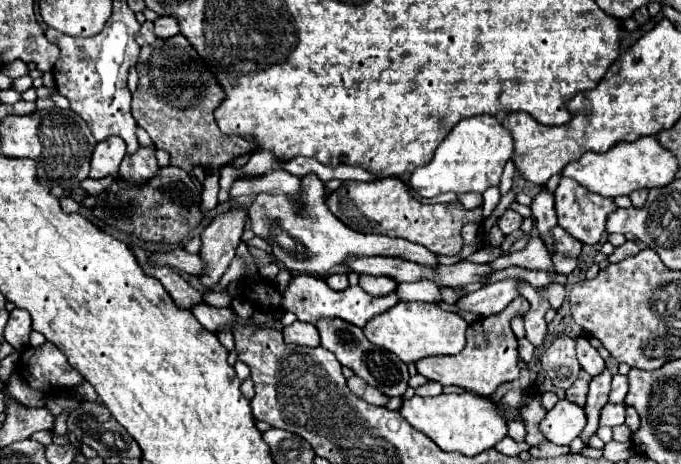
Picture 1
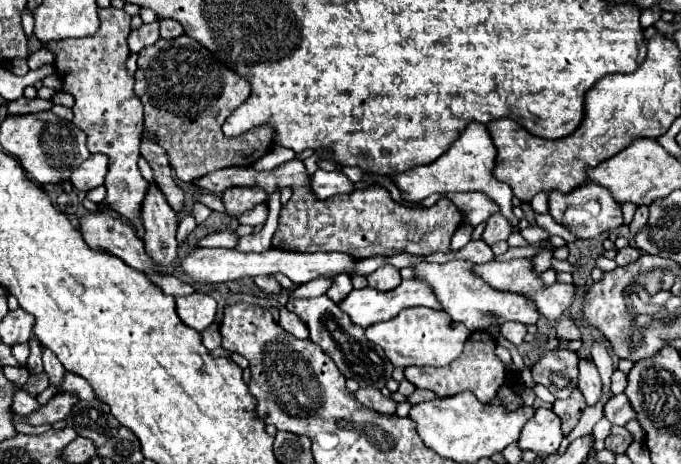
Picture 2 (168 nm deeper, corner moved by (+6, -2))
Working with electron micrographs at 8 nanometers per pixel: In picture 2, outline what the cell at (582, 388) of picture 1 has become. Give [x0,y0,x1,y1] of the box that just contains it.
[553,388,585,436]

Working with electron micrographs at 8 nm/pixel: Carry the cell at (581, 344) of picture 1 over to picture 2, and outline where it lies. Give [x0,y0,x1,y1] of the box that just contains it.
[577,358,603,406]

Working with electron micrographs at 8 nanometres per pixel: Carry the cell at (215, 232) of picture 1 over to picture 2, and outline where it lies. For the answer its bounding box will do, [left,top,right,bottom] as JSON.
[223,186,269,218]

